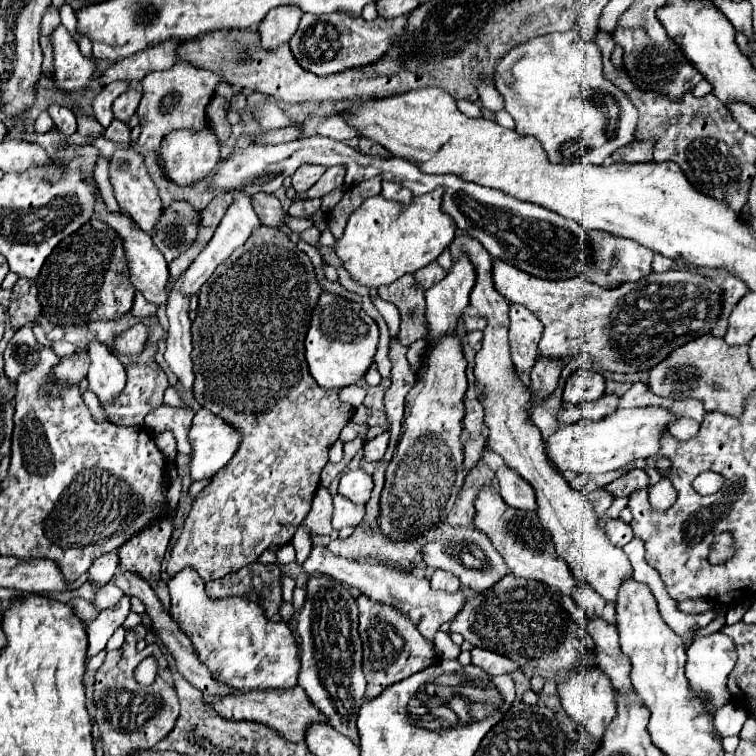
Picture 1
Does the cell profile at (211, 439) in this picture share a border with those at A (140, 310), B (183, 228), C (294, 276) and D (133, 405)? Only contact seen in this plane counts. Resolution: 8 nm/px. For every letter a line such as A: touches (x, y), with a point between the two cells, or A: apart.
A: apart
B: apart
C: touches (232, 429)
D: apart

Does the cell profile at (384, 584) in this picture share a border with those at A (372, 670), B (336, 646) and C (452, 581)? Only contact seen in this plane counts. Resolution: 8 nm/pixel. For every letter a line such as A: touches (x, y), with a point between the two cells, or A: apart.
A: touches (401, 612)
B: touches (330, 576)
C: touches (442, 590)

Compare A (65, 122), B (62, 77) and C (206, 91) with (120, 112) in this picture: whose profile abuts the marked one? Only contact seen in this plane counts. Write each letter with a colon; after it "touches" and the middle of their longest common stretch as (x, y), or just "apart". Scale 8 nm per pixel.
A: apart
B: apart
C: touches (140, 99)

